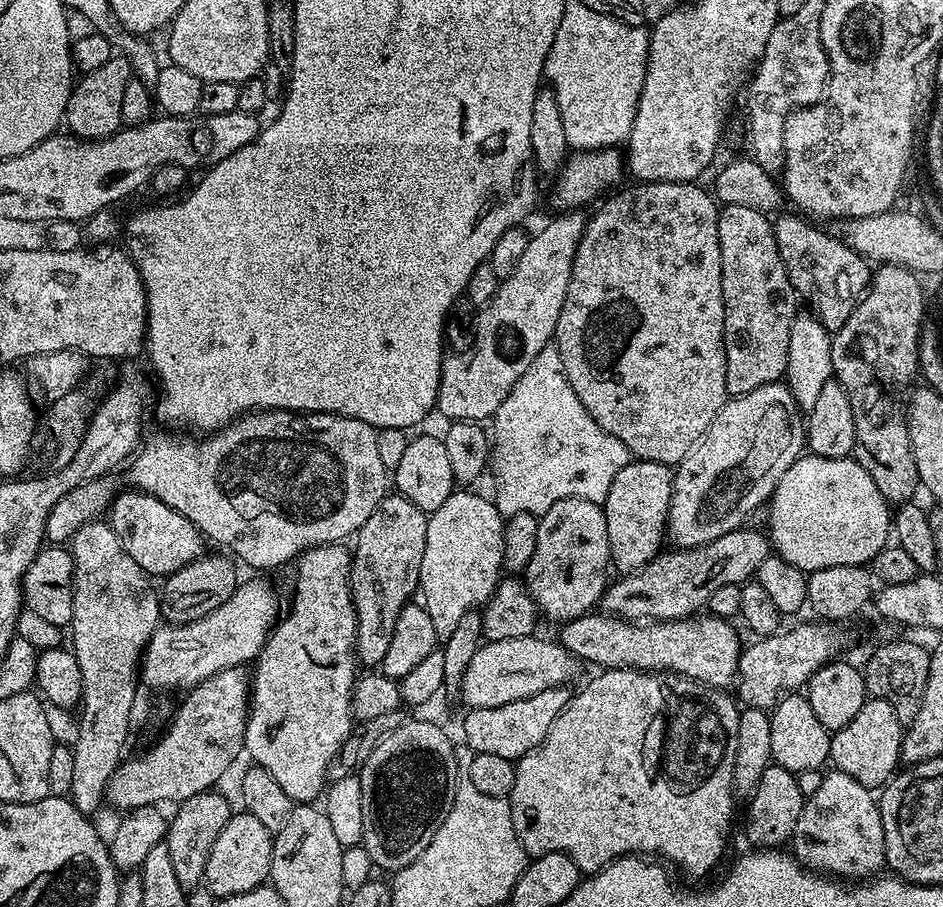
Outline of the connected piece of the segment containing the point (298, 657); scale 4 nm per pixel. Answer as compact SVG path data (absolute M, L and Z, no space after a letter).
M343 543L320 544L301 552L295 561L296 589L292 605L277 619L260 655L254 660L256 673L250 676L248 721L244 724L243 751L257 768L264 768L286 790L297 805L316 799L325 791L324 775L340 755L344 740L354 727L348 710L348 698L358 675L353 660L356 621L352 610L352 596L348 586L348 571L352 568L351 551Z

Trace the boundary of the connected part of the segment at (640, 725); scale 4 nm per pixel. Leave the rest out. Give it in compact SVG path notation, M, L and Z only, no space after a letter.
M609 668L593 678L580 693L573 695L568 705L554 718L546 738L534 750L526 753L521 760L515 761L516 773L512 790L506 799L510 806L510 818L514 822L514 834L524 848L524 855L535 858L542 854L561 852L569 856L580 868L581 873L591 874L605 868L619 856L651 854L663 858L669 865L677 864L692 876L704 876L719 860L728 844L728 831L732 828L732 758L730 755L730 732L724 729L724 720L708 704L700 700L683 700L676 692L697 691L694 680L675 674L653 674L638 672L635 668Z

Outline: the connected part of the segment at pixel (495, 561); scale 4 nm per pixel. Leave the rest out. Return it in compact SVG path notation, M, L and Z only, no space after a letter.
M453 490L450 498L446 498L438 510L430 513L426 526L426 548L422 550L418 596L421 596L422 606L430 622L434 622L434 630L440 638L451 634L462 614L483 609L502 579L505 517L500 515L488 496L475 496L468 491L472 490Z

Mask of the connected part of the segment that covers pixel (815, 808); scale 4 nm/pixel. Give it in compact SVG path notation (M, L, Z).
M825 771L822 786L818 786L817 792L805 799L802 814L798 814L798 826L790 841L790 852L805 869L827 874L832 878L860 882L865 878L875 877L885 867L886 861L880 805L873 789L862 786L862 782L850 778L850 774L845 772Z

